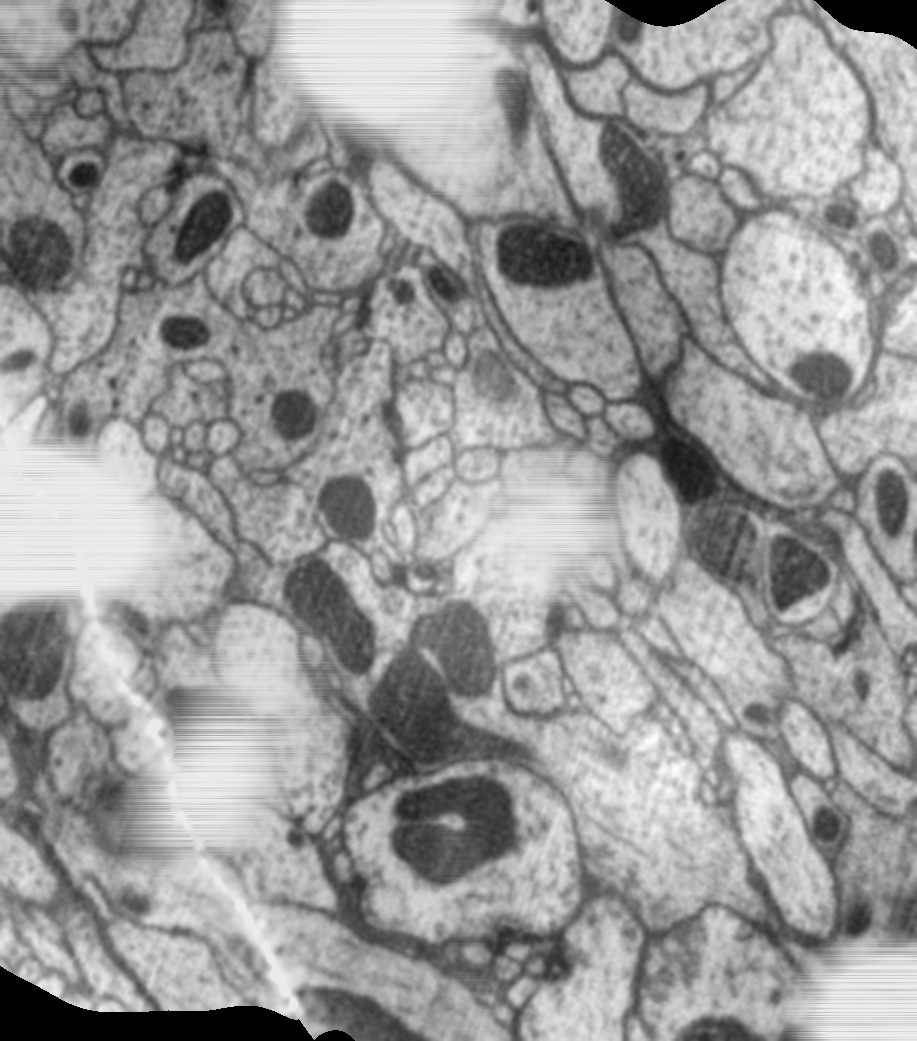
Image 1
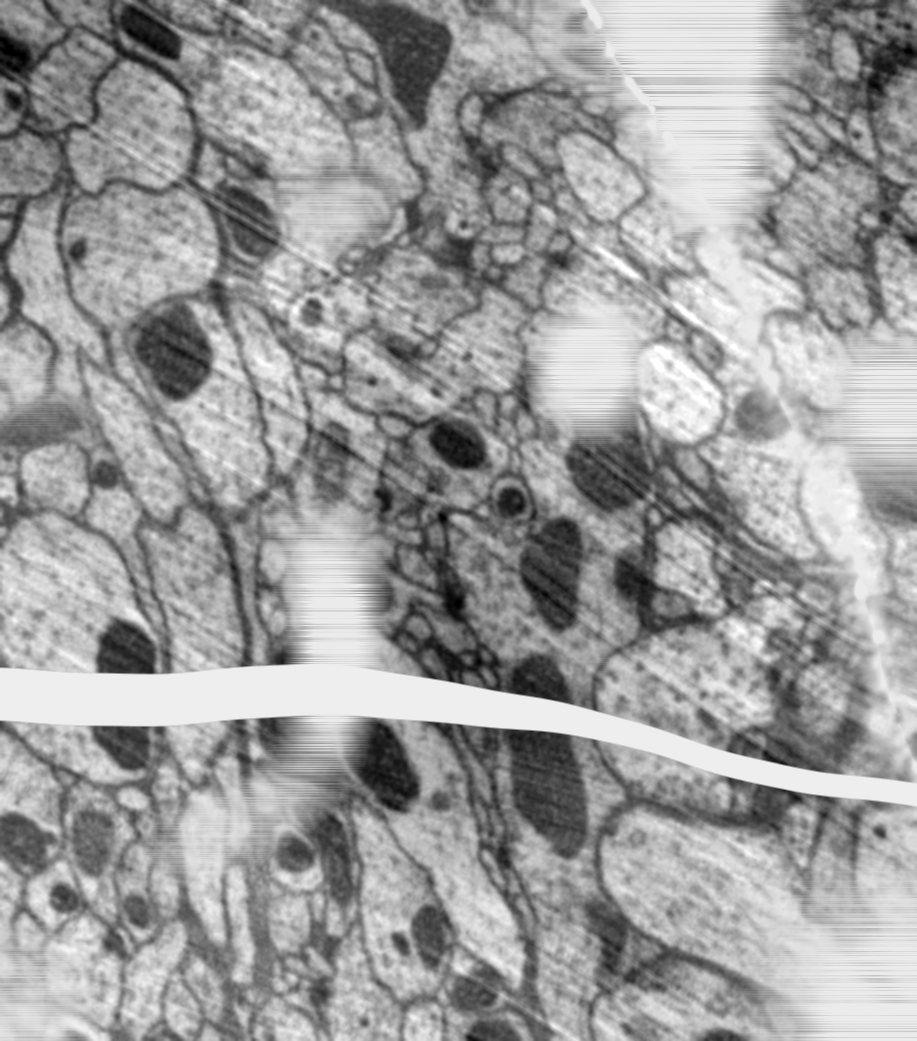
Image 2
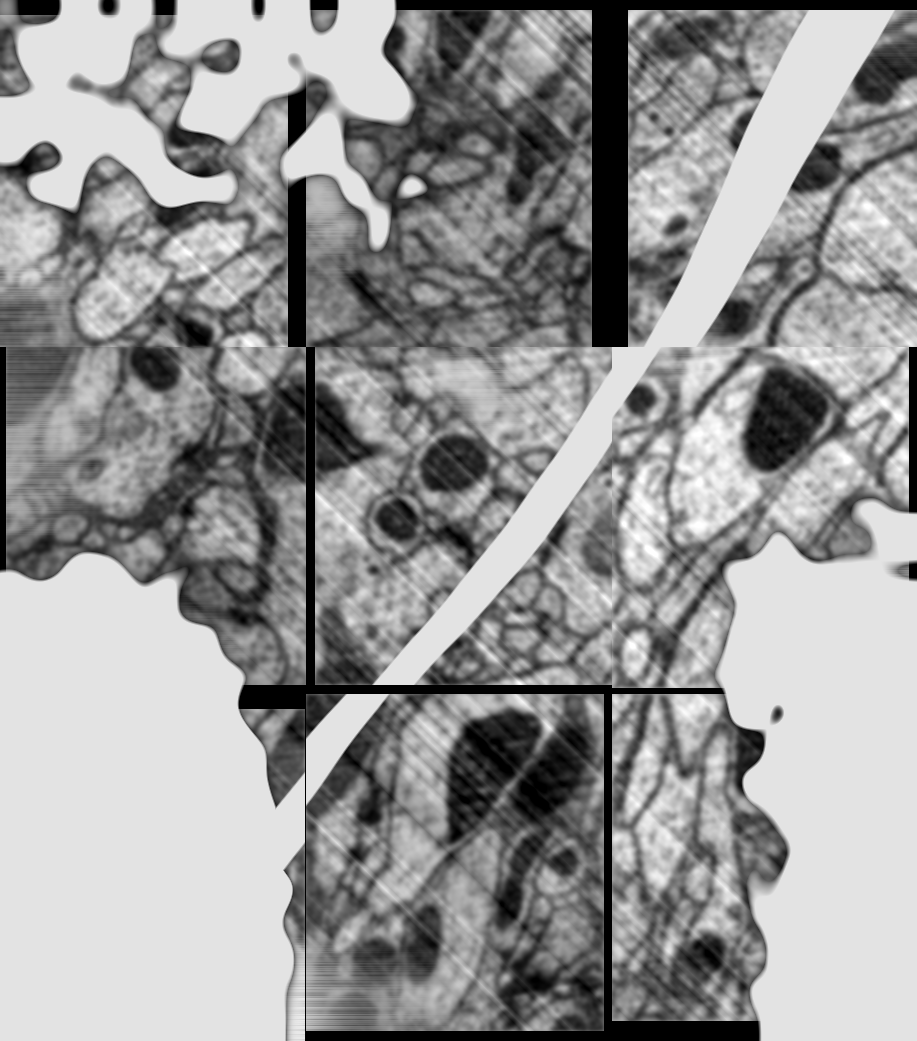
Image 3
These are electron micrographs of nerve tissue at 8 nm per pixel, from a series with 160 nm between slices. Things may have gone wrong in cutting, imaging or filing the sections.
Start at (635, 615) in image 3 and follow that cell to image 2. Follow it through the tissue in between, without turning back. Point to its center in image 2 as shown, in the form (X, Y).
(276, 520)

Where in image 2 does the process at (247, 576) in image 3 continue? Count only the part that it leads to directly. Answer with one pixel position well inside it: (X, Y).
(668, 605)

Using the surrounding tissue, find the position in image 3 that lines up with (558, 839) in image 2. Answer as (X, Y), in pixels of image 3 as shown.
(312, 814)

